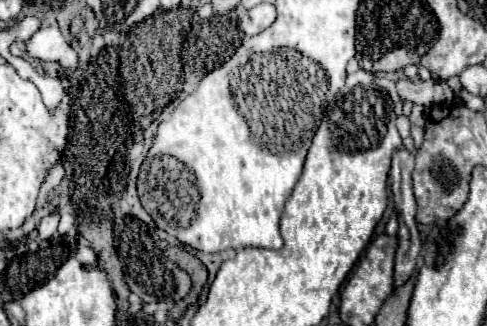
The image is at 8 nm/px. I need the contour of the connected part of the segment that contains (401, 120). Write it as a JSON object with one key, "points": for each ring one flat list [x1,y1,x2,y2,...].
{"points":[[400,115,400,117,396,117,396,129,400,131,400,135,402,135,402,141,404,141,404,145,410,149,410,151,414,151,414,141,412,141,412,137,410,137,410,121,408,121,408,117,406,115]]}

